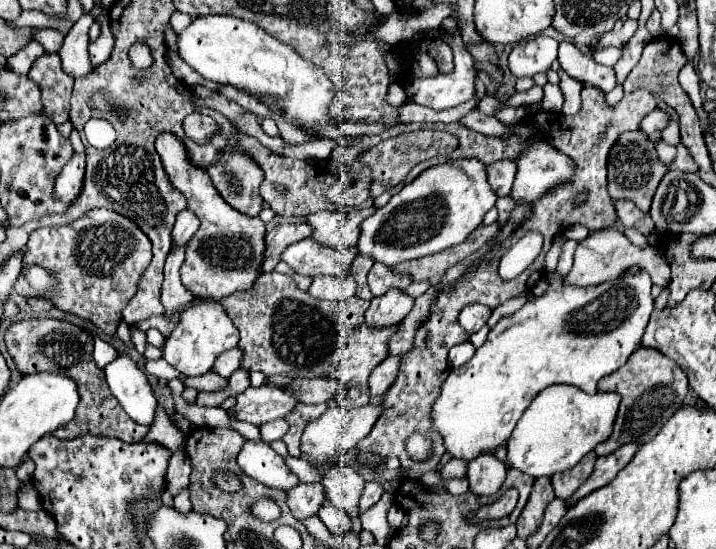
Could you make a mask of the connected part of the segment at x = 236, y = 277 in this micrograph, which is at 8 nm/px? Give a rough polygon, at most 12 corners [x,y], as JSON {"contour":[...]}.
{"contour":[[173,134],[155,142],[201,220],[181,280],[223,298],[259,276],[265,224],[231,208]]}

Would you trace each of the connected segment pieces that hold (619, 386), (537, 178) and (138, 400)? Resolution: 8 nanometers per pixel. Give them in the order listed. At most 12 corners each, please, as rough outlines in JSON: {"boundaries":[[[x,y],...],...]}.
{"boundaries":[[[639,346],[599,380],[619,392],[607,456],[645,444],[683,406],[685,372],[659,350]],[[545,140],[519,156],[517,204],[567,182],[575,164]],[[127,354],[105,366],[131,420],[151,426],[157,398]]]}

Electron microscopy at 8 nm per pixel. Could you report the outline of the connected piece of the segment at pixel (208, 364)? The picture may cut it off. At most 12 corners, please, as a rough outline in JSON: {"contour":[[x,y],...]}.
{"contour":[[215,302],[181,314],[163,358],[201,376],[239,332]]}

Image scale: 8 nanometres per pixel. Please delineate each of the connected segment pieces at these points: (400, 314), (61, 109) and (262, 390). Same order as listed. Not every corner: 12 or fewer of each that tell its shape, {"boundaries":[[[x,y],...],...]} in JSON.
{"boundaries":[[[391,288],[371,300],[369,328],[399,324],[413,308],[413,298]],[[55,54],[37,58],[27,74],[39,84],[45,116],[69,120],[73,78]],[[271,384],[249,386],[231,408],[255,426],[283,418],[297,400]]]}

